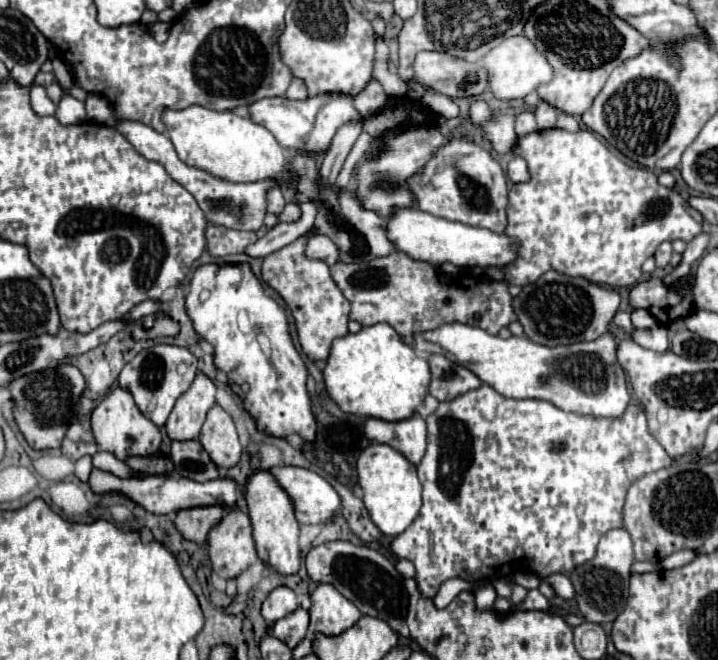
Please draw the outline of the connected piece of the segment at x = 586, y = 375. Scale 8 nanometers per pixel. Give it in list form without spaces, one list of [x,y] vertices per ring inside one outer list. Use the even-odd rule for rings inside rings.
[[[445,323],[437,329],[415,333],[413,347],[419,353],[439,353],[449,361],[467,367],[483,383],[513,399],[545,399],[563,411],[593,417],[621,417],[631,401],[625,385],[625,373],[615,357],[615,339],[609,333],[595,341],[557,345],[549,349],[529,337],[513,335],[509,339],[501,339],[499,335],[489,335],[479,327]],[[567,355],[579,357],[579,369],[569,363],[567,373],[567,361],[571,361]]]

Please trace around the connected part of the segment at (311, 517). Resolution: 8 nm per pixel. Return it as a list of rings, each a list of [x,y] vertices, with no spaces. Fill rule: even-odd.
[[[291,465],[271,467],[269,473],[289,495],[295,517],[301,525],[329,523],[333,519],[333,513],[341,509],[337,491],[317,473]]]

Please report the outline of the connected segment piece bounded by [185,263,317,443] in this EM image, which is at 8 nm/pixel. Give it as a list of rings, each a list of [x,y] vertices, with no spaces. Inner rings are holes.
[[[247,263],[201,265],[191,279],[185,307],[187,307],[189,319],[193,321],[193,329],[197,331],[197,335],[213,345],[215,367],[227,375],[233,391],[243,397],[243,407],[255,419],[257,429],[273,437],[283,437],[283,439],[291,433],[297,433],[305,443],[313,443],[315,433],[317,433],[317,421],[311,411],[311,399],[305,387],[307,367],[291,341],[285,311],[269,295],[265,295],[261,281],[253,275],[251,267]],[[243,383],[249,385],[247,393],[241,389]]]

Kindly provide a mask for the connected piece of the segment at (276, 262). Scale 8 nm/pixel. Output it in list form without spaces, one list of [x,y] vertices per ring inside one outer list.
[[[301,237],[295,243],[267,255],[261,267],[261,277],[271,289],[275,289],[283,297],[283,301],[291,309],[303,353],[313,361],[325,361],[333,339],[347,335],[349,301],[335,285],[329,267],[323,261],[311,261],[303,255],[305,243],[307,239]]]

